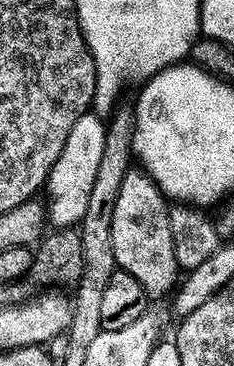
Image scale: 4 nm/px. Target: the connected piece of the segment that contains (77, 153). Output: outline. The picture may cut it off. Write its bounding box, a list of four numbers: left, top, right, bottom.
[48,114,107,229]

